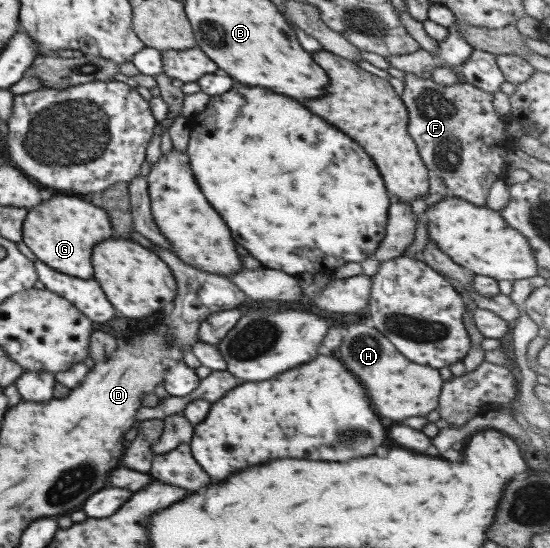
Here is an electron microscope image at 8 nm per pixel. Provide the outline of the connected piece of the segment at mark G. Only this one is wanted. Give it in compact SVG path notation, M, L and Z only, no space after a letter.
M61 193L50 200L39 202L35 208L28 209L24 221L21 224L21 241L30 249L34 256L46 266L76 278L90 278L92 266L90 266L90 250L96 242L106 240L112 236L111 224L106 211L99 206L86 202L78 195Z

